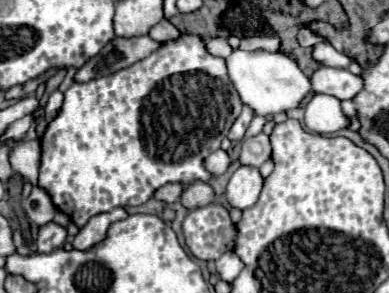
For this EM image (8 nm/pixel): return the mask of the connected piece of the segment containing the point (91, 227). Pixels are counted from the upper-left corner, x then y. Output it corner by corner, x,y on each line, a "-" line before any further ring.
122,207
112,209
110,213
100,213
100,215
92,217
92,219
80,229
80,233
74,237
72,247
74,247
74,249
80,249
80,251
90,249
92,245
96,245
96,243
100,243
100,241
106,239
108,227
110,227
112,223
116,223
116,221
120,221
120,219
126,219
126,217
128,217
128,213
126,213

